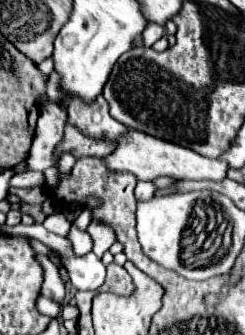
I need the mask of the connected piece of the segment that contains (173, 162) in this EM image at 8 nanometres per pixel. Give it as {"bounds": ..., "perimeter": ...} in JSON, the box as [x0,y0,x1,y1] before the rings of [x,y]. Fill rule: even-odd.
{"bounds":[103,129,227,181],"perimeter":[[[129,129],[129,135],[121,141],[121,145],[103,157],[103,163],[113,173],[133,173],[139,181],[151,181],[155,177],[173,177],[173,179],[195,179],[195,181],[223,181],[227,177],[227,167],[219,159],[203,157],[187,147],[173,145],[171,141],[159,141],[155,137],[147,137],[145,133]]]}

